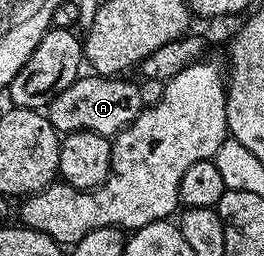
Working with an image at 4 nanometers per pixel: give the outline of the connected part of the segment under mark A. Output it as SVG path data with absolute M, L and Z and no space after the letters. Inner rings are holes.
M79 76L71 88L63 88L47 108L49 123L58 135L74 134L80 130L102 134L112 139L123 128L127 128L146 109L136 81L124 82L121 76Z

